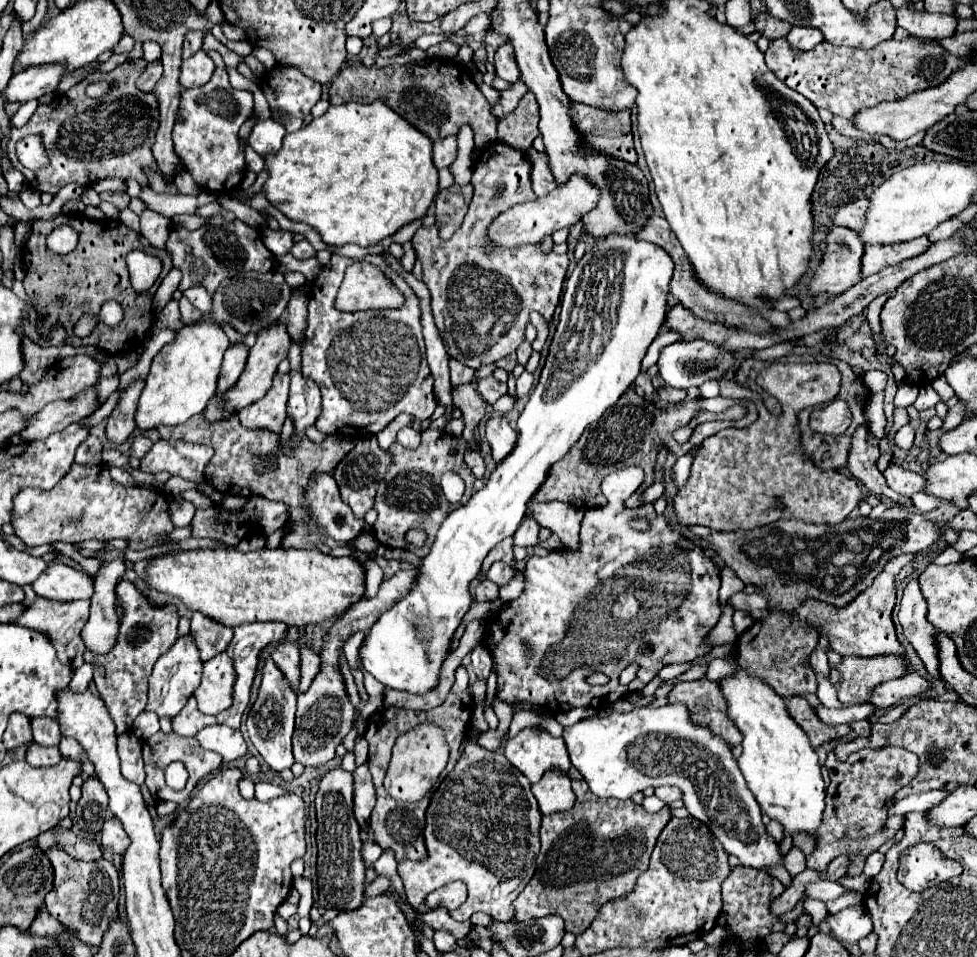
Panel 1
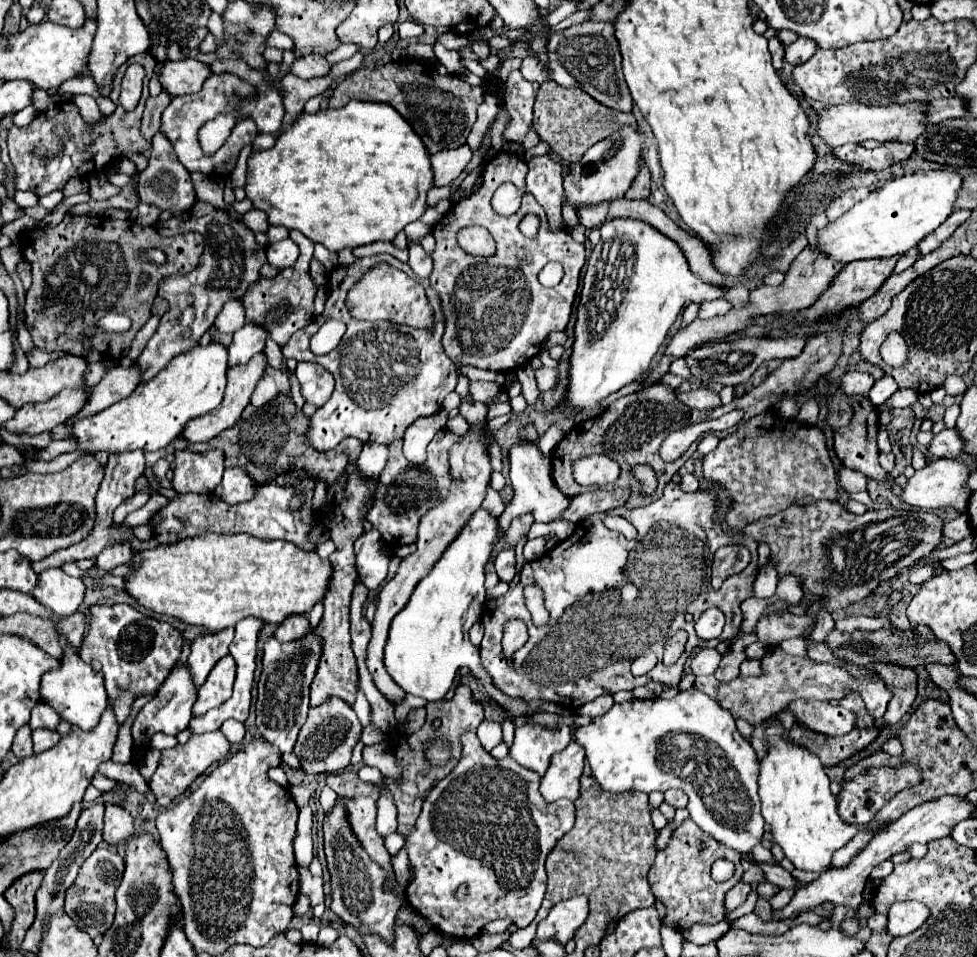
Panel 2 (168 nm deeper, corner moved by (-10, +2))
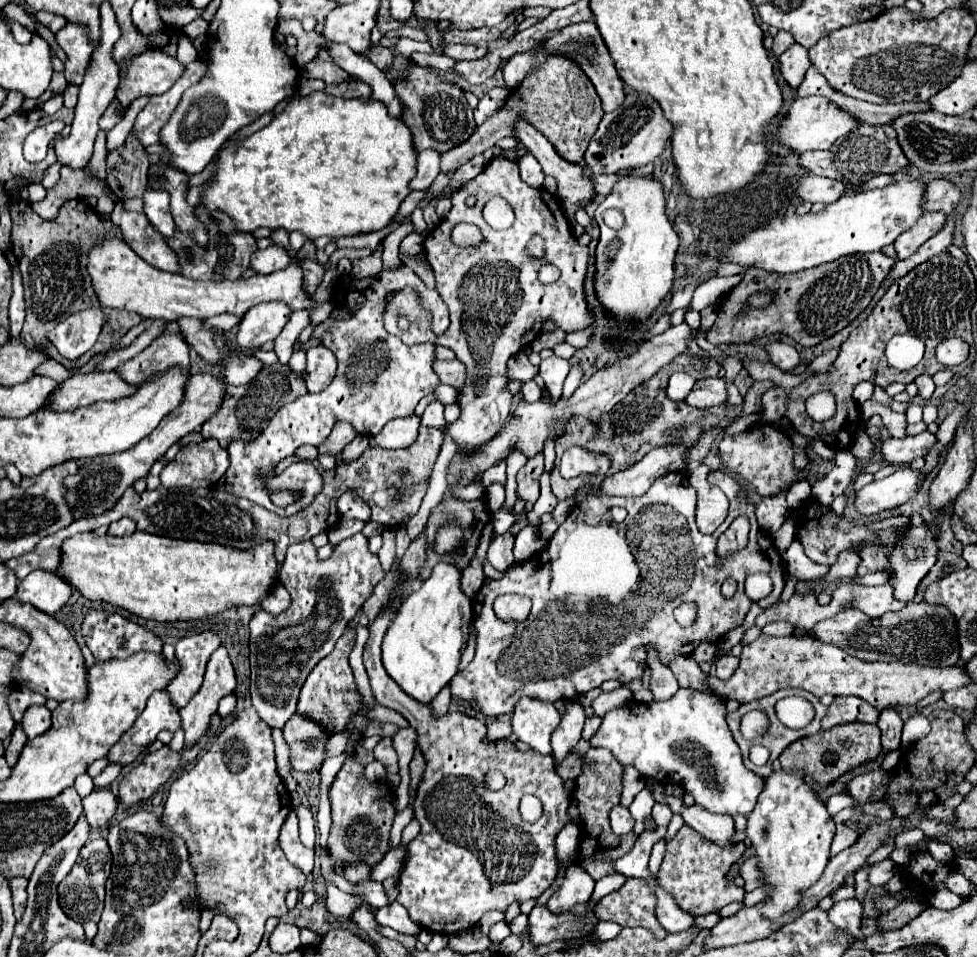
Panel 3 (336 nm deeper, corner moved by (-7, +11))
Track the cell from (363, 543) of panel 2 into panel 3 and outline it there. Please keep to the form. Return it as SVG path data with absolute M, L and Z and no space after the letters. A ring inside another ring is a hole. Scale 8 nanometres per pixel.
M362 533L338 543L334 553L324 561L318 559L312 541L288 547L280 581L292 597L290 607L280 615L256 609L250 621L252 705L270 727L282 729L296 713L296 699L304 679L322 657L334 651L336 641L382 579L380 559L368 551L368 539Z

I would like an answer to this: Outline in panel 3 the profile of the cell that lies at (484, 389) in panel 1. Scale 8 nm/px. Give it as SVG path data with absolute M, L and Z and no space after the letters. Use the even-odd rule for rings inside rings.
M434 359L432 369L434 369L434 373L438 375L438 379L442 383L448 383L452 387L460 387L460 383L464 383L466 371L464 371L464 365L458 359L452 359L452 361Z

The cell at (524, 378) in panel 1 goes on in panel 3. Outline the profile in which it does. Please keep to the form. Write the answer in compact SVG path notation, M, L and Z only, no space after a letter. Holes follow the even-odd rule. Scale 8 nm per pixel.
M552 355L550 359L544 359L540 363L540 377L544 379L546 391L550 393L554 402L558 401L558 397L562 395L562 383L568 375L568 369L570 369L570 363L556 355Z

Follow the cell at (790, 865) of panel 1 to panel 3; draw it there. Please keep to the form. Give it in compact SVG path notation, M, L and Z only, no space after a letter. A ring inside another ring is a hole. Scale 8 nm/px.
M759 887L753 890L752 892L746 893L743 903L746 907L754 906L763 901L767 897L766 893L768 893L768 887Z

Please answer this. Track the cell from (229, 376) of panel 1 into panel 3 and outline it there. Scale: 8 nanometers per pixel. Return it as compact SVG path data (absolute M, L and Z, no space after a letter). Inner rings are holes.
M270 301L252 307L238 325L236 345L244 351L262 347L266 341L274 341L288 323L292 309L284 301Z

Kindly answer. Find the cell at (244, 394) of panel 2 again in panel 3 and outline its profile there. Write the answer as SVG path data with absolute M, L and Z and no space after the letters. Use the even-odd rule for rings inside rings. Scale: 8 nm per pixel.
M198 373L192 375L186 381L184 387L184 401L170 411L160 425L156 427L156 431L152 431L150 437L142 439L136 447L122 451L122 453L112 453L112 455L100 455L100 457L92 457L92 459L82 459L76 461L78 465L78 473L76 475L68 475L64 479L64 487L66 487L66 503L72 507L74 511L74 519L82 519L82 517L92 517L92 515L102 515L106 511L110 511L118 499L122 497L122 493L136 483L138 479L144 479L152 465L164 457L164 453L176 443L180 441L184 435L196 431L202 427L202 423L206 423L212 415L212 411L216 411L216 405L220 405L220 399L224 399L224 383L220 377L212 377L210 373Z

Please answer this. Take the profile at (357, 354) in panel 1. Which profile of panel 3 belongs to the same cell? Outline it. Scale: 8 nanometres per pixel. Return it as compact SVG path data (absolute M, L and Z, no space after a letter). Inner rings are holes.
M402 265L396 271L380 271L376 277L368 279L354 279L350 275L340 277L340 293L336 293L336 303L346 305L354 311L354 317L348 321L332 321L326 319L316 327L312 337L320 337L322 345L328 347L336 359L338 359L338 373L332 379L332 383L320 391L320 393L306 393L304 397L298 397L296 401L280 407L280 411L270 419L270 423L262 429L258 437L252 441L236 439L230 443L230 467L226 475L220 481L220 487L236 497L246 497L254 501L256 505L280 515L290 517L302 509L306 509L316 497L318 491L322 491L322 475L310 461L296 461L292 463L280 477L272 475L268 479L270 487L288 487L294 491L304 491L306 505L292 505L286 509L272 507L270 499L260 491L260 483L256 483L256 471L266 471L276 463L276 459L284 459L292 455L300 445L319 446L325 441L332 431L332 425L336 421L350 421L358 433L362 435L378 435L382 427L398 417L408 417L414 413L418 401L434 391L434 387L440 383L436 375L432 375L432 359L434 359L434 345L422 343L408 347L398 337L392 337L384 329L382 315L386 308L386 298L392 293L405 287L414 287L420 295L424 307L432 312L434 321L434 333L440 336L448 329L448 309L444 307L444 301L440 295L436 295L436 289L426 289L422 279L406 265Z

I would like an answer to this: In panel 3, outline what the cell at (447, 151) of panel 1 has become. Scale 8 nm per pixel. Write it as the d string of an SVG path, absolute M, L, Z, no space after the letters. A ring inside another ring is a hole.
M436 151L418 153L418 157L416 157L416 175L410 181L410 189L412 191L428 189L438 173L440 173L440 155L436 155Z

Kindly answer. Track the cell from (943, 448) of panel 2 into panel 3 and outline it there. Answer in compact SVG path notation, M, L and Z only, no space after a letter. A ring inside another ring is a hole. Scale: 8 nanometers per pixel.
M928 431L914 437L904 437L904 439L888 437L882 441L882 447L880 447L882 461L892 467L912 463L916 457L924 457L924 451L928 451L932 443L936 443L936 435Z

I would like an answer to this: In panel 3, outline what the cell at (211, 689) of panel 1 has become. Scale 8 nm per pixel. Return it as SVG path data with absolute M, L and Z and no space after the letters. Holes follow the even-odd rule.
M218 647L218 651L210 655L200 691L190 699L186 707L180 709L182 717L180 727L184 729L182 751L190 749L194 743L198 743L204 737L204 733L210 727L212 715L218 713L218 701L228 693L232 693L234 687L236 687L236 677L228 651L224 647Z

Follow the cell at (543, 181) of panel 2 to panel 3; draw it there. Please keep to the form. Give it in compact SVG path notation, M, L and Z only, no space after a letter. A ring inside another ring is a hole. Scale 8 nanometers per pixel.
M528 153L520 159L520 177L522 177L522 181L526 181L532 187L542 187L542 183L544 183L544 173L542 173L540 163Z

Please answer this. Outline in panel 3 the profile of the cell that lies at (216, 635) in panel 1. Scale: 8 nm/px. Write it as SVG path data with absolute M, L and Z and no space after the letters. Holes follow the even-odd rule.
M208 633L190 635L176 643L176 659L180 661L180 671L168 683L166 691L170 695L170 701L178 709L184 707L194 697L194 693L200 689L206 663L218 647L220 647L220 639Z

